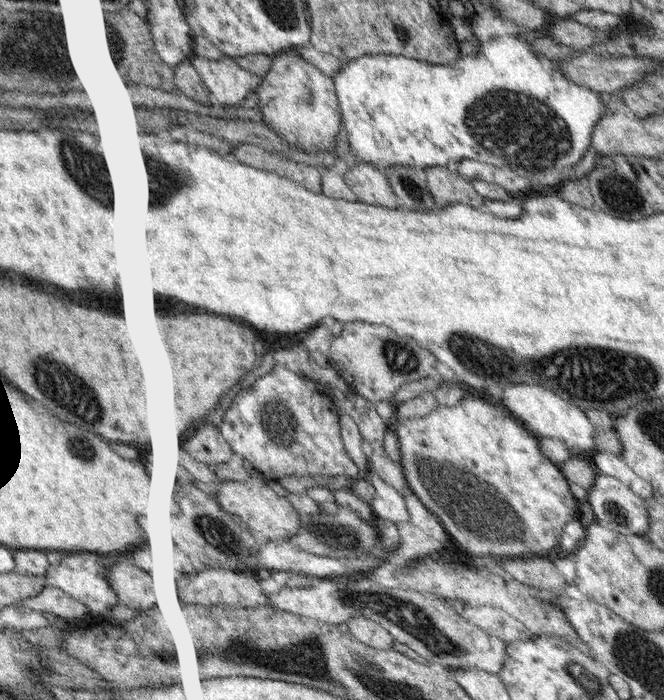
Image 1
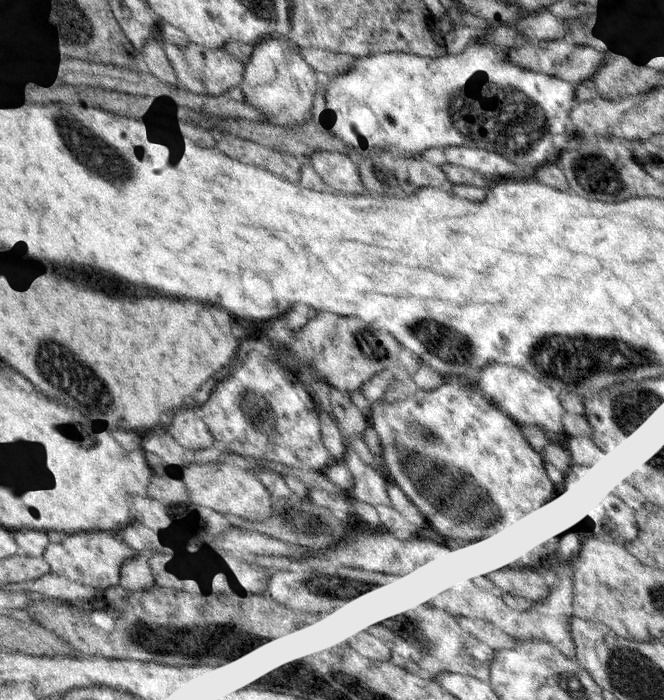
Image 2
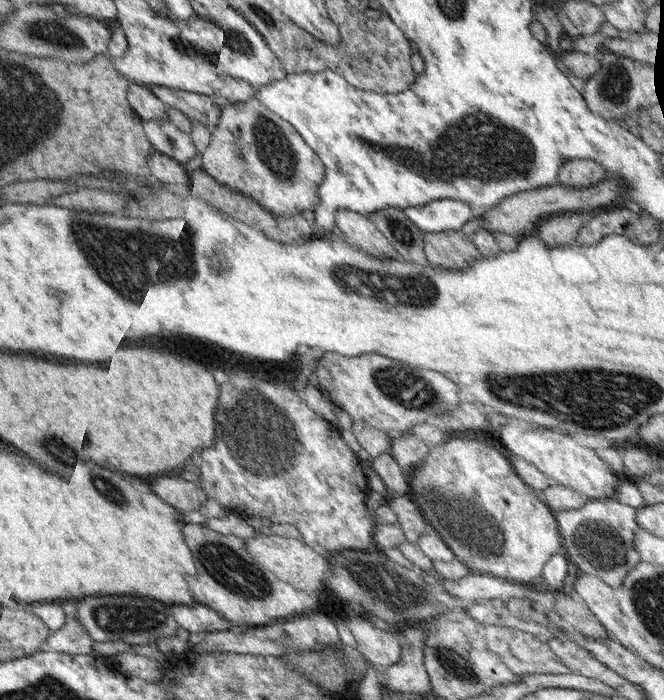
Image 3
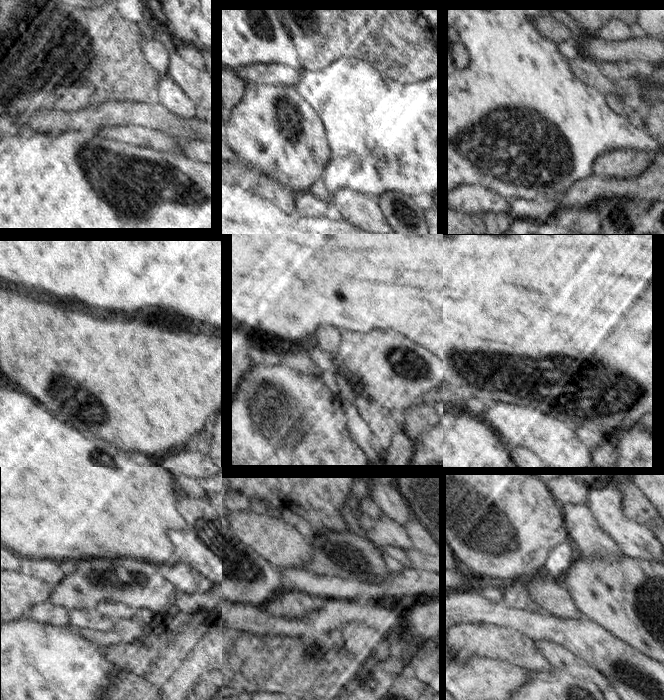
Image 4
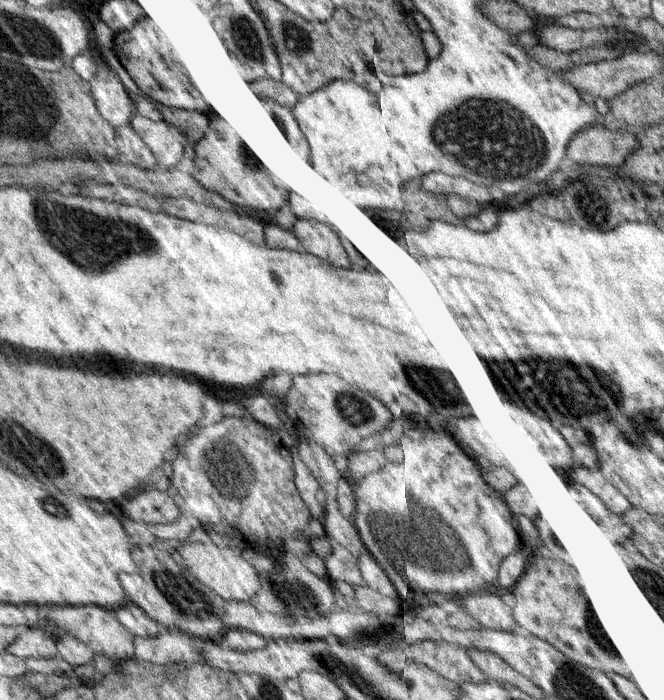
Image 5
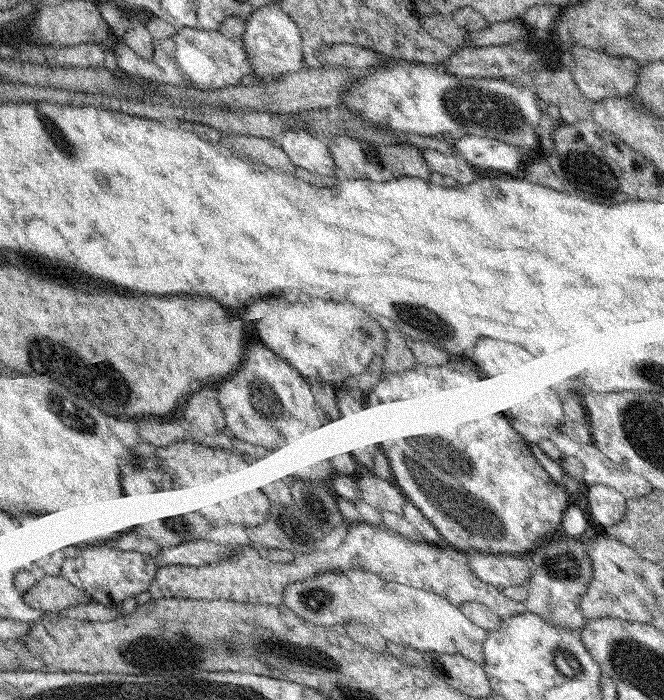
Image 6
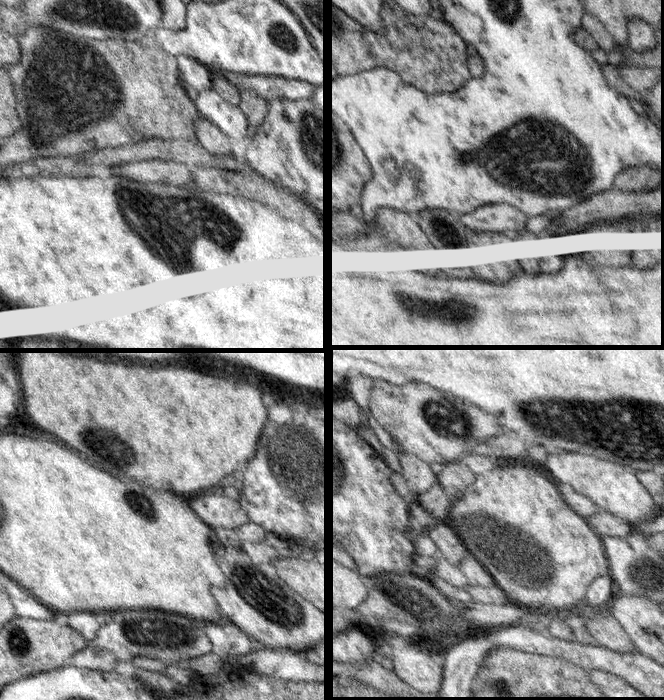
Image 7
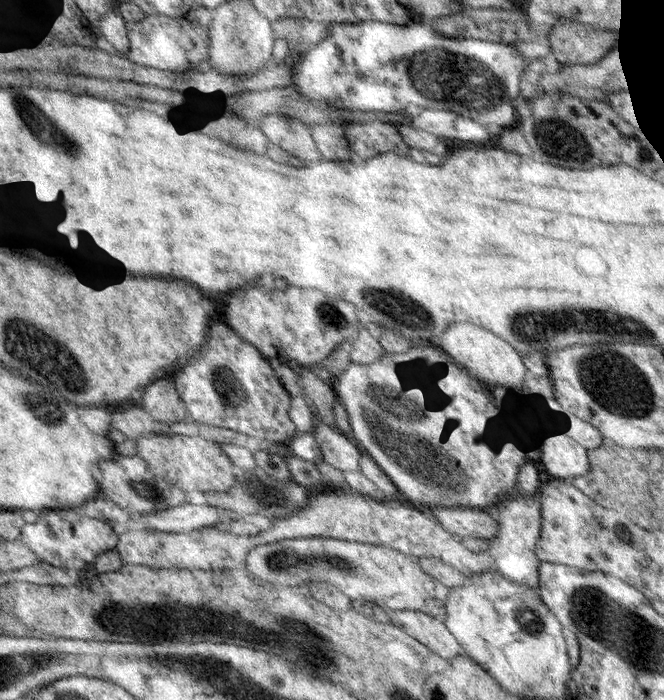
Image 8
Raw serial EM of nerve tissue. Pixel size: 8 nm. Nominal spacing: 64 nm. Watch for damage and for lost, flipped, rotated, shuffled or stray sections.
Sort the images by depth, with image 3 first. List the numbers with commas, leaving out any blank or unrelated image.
3, 7, 4, 5, 1, 2, 8, 6

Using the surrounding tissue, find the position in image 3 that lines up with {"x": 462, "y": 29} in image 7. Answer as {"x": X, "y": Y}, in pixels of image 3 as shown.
{"x": 405, "y": 23}

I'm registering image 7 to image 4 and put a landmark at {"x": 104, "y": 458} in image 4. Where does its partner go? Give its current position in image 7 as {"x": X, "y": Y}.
{"x": 136, "y": 498}

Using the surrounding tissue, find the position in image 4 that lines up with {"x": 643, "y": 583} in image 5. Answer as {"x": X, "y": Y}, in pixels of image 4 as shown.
{"x": 657, "y": 592}

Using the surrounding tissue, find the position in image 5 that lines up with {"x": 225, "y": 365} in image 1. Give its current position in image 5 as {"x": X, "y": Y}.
{"x": 169, "y": 419}

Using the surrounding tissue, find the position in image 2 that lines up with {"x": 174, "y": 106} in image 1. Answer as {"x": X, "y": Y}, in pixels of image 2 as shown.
{"x": 147, "y": 95}

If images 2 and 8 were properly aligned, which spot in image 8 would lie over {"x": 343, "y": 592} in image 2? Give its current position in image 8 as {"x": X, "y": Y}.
{"x": 320, "y": 566}

